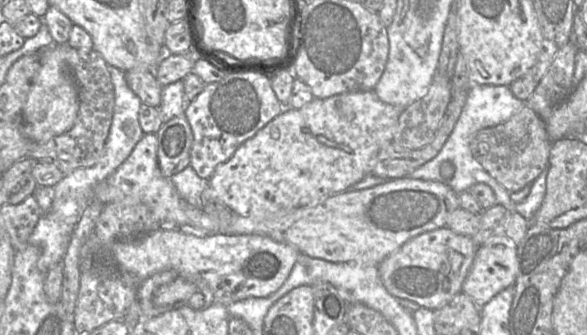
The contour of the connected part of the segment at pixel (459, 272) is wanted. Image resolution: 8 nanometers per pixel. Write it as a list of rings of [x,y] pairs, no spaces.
[[[448,227],[438,228],[409,239],[385,258],[378,265],[379,276],[392,296],[436,310],[462,292],[477,249],[471,237],[457,234]]]

